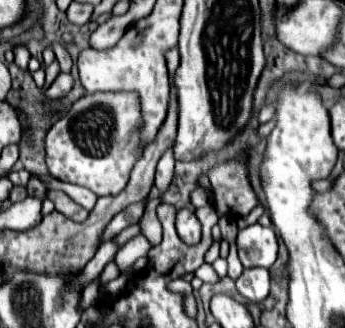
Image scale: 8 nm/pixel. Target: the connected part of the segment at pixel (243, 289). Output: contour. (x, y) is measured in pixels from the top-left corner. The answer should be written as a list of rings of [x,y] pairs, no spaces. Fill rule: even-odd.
[[[249,268],[243,270],[239,280],[235,282],[239,294],[249,300],[249,302],[263,302],[269,296],[271,280],[269,280],[269,270],[265,268]]]

